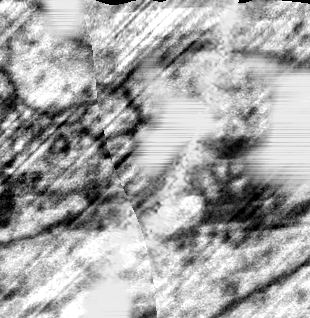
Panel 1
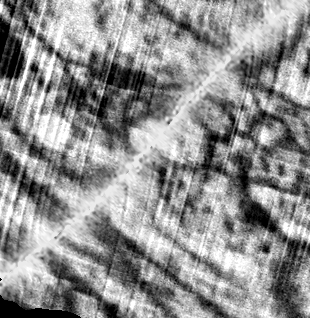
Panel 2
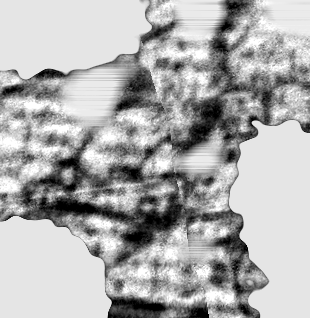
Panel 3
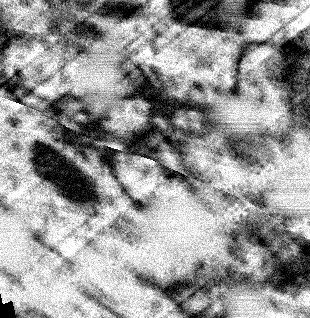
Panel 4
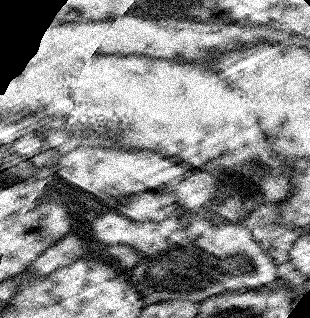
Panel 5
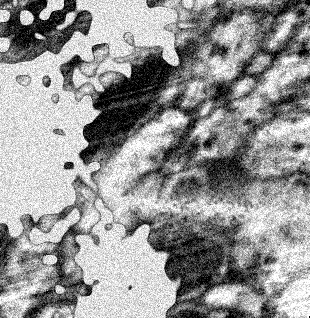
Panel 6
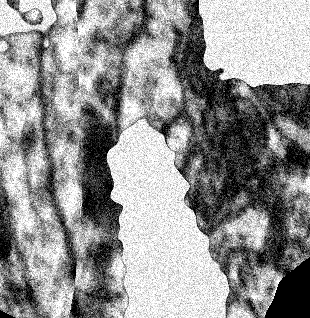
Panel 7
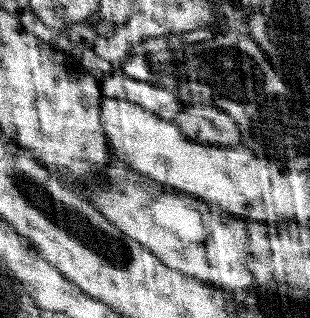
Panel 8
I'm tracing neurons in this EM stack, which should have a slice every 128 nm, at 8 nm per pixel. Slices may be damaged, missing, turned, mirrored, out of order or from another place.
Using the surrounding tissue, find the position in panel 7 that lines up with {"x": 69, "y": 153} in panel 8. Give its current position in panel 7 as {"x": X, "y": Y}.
{"x": 93, "y": 248}

